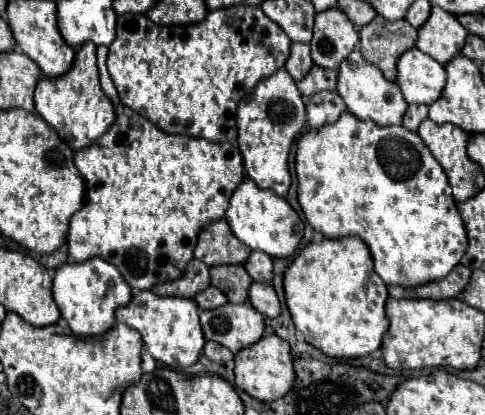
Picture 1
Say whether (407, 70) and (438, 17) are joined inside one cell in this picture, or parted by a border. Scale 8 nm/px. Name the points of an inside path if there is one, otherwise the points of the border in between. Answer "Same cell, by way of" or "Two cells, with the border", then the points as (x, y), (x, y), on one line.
Two cells, with the border (415, 46), (418, 49), (420, 49), (422, 53), (430, 55), (430, 57), (432, 57), (434, 61), (437, 61), (438, 63), (444, 65)

